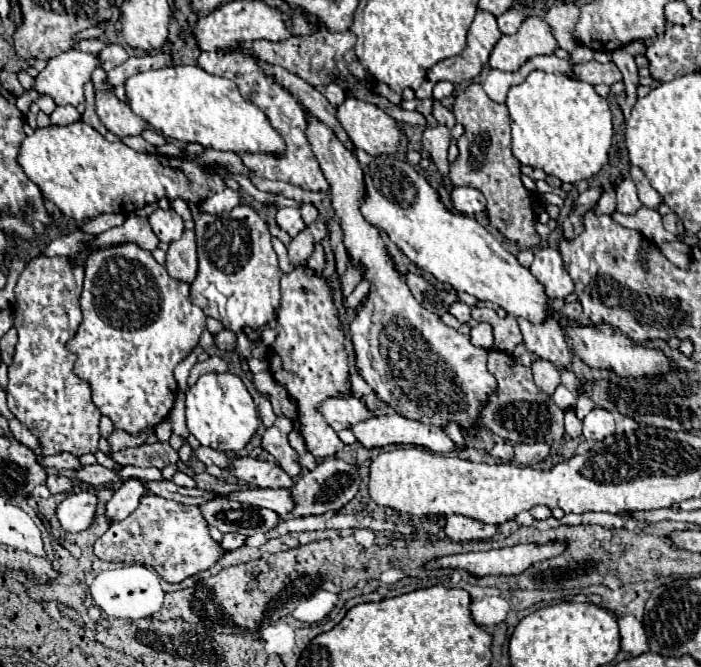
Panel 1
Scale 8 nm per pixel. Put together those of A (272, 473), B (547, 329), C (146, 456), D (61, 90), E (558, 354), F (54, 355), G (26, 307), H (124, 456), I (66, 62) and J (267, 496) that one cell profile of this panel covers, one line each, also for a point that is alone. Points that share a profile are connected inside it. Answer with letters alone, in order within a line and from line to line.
A
B E
C H
D I
F G
J

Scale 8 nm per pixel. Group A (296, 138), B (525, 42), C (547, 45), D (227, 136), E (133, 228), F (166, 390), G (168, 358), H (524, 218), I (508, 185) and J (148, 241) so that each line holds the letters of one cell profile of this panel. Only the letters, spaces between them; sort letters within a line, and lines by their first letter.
A
B C
D
E J
F G
H I

